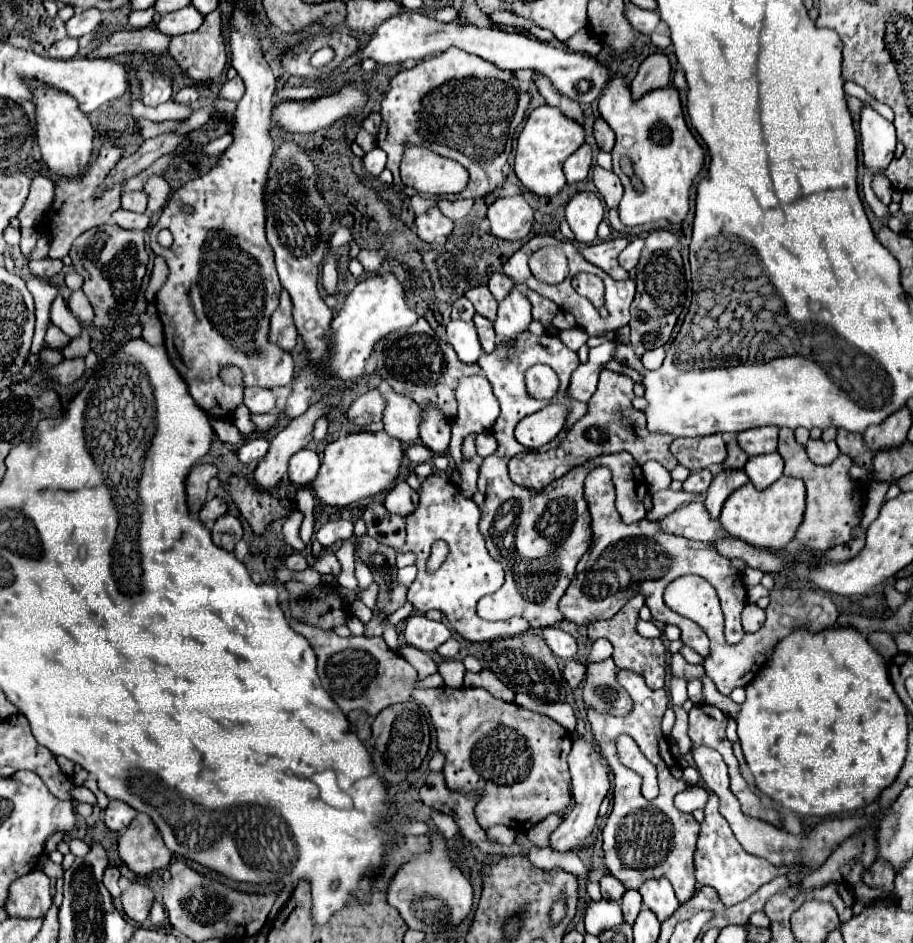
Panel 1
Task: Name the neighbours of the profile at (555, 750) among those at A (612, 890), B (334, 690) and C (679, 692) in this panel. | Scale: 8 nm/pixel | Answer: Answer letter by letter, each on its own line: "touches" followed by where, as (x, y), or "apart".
A: apart
B: touches (425, 687)
C: apart

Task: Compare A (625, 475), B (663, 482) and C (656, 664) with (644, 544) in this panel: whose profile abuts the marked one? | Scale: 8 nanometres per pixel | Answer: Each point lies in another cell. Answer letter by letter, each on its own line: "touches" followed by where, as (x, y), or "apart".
A: touches (615, 498)
B: apart
C: touches (617, 612)

